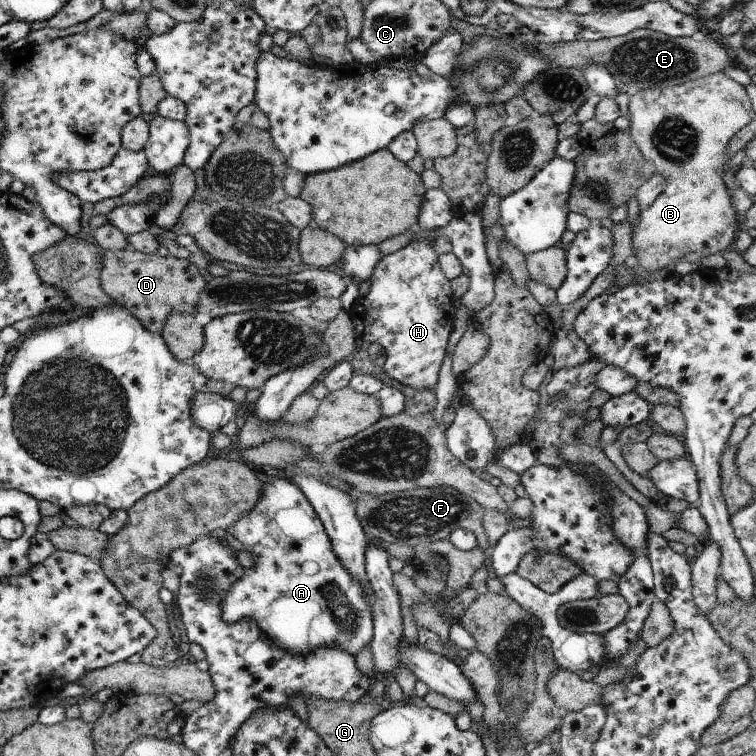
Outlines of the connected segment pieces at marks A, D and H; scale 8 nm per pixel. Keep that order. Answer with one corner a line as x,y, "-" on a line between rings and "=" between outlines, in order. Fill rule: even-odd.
268,470
260,474
264,485
257,504
251,508
251,512
247,512
226,530
237,542
243,544
245,552
253,556
253,566
244,568
241,578
237,578
223,596
219,606
221,620
225,624
233,624
243,618
251,618
259,624
267,622
271,628
265,636
271,638
277,648
293,656
305,656
315,648
335,644
355,657
372,639
372,614
370,606
367,606
367,598
361,592
361,584
351,578
345,568
341,568
321,521
296,485
=
125,248
115,252
101,251
100,287
113,298
119,306
137,318
141,326
150,333
159,334
163,322
169,314
196,314
195,304
205,281
213,278
205,269
197,269
187,259
173,256
161,257
155,254
143,254
135,249
=
421,238
396,252
382,256
369,278
367,294
357,297
347,310
353,322
355,344
358,347
366,347
371,343
381,346
386,358
383,369
389,380
395,380
413,390
434,390
447,338
453,329
454,298
451,296
449,280
439,266
437,252
431,248
433,240
435,238

